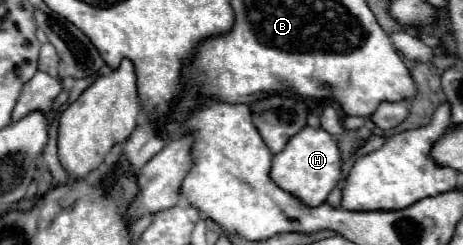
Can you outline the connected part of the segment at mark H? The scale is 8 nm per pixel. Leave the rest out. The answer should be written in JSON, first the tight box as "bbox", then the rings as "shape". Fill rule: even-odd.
{"bbox":[271,127,341,207],"shape":[[[303,127],[291,141],[285,145],[281,153],[273,157],[271,167],[271,179],[277,187],[297,197],[307,207],[319,207],[325,203],[327,195],[333,191],[333,187],[339,181],[341,173],[341,155],[335,139],[323,131],[313,127]]]}

